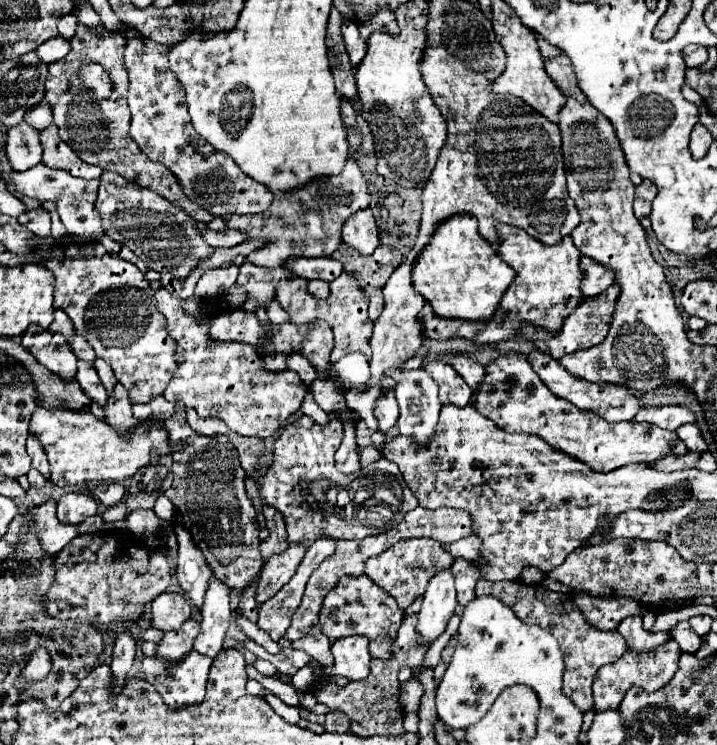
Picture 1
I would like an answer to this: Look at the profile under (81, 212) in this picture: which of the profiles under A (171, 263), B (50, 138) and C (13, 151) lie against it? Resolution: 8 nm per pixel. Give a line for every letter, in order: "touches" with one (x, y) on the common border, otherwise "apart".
A: touches (98, 210)
B: touches (69, 173)
C: touches (29, 169)

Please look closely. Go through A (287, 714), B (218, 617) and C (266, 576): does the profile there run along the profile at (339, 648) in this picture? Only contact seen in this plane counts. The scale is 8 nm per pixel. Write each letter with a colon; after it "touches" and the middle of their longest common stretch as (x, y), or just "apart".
A: apart
B: apart
C: apart

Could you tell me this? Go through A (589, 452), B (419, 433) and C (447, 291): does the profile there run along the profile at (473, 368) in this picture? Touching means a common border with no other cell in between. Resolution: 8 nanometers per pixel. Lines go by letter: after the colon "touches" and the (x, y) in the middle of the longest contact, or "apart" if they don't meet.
A: touches (483, 380)
B: apart
C: apart

